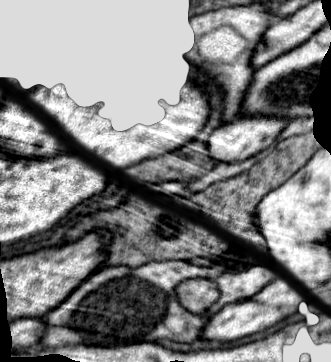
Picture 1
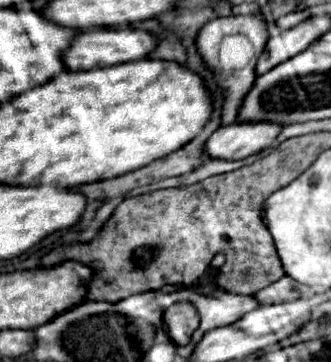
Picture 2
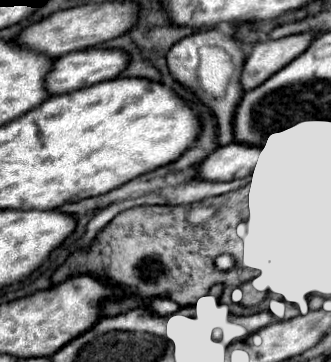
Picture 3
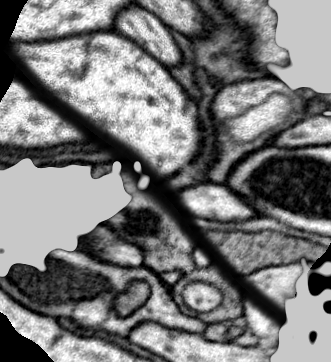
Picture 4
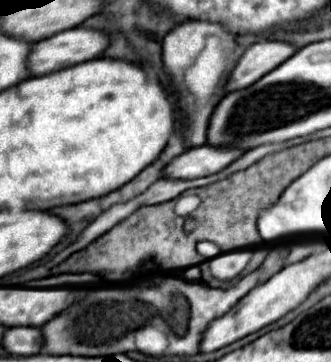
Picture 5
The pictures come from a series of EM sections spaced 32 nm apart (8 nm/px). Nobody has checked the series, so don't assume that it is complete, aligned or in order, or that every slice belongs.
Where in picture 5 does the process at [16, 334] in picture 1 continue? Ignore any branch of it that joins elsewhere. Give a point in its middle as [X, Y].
[21, 342]

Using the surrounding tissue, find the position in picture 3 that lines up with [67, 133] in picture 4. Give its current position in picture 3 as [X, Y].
[49, 236]

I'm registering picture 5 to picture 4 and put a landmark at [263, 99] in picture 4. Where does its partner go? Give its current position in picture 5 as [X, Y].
[202, 43]

